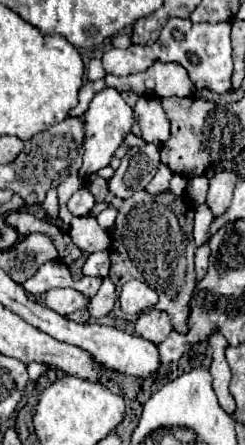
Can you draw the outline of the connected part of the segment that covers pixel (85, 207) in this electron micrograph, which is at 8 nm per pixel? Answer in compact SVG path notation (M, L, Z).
M82 187L80 191L76 191L76 193L70 197L70 201L68 201L68 209L70 209L72 215L76 215L76 217L84 217L84 215L88 215L88 213L92 211L94 203L96 203L96 201L94 201L92 193L90 193L86 187Z

